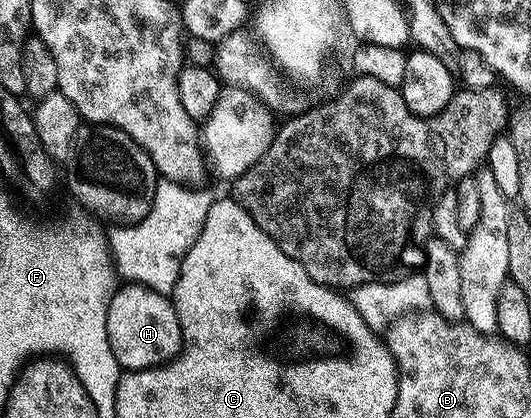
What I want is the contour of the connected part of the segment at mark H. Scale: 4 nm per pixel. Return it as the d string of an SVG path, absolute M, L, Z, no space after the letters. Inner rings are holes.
M124 284L117 289L116 297L108 305L106 332L110 352L114 352L114 360L118 360L124 372L163 366L180 353L182 345L182 332L171 297L139 284Z

